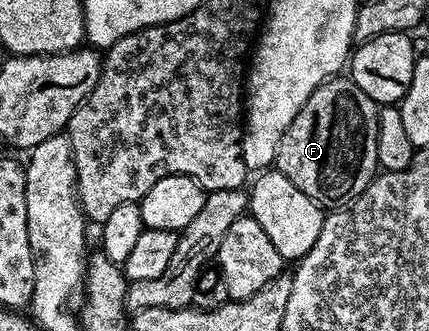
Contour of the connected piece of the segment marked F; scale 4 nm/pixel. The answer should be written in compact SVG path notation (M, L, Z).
M337 76L329 78L302 104L298 116L286 128L282 144L278 148L275 169L281 170L306 196L319 202L324 208L347 206L372 183L378 173L378 104L352 82L351 77Z

